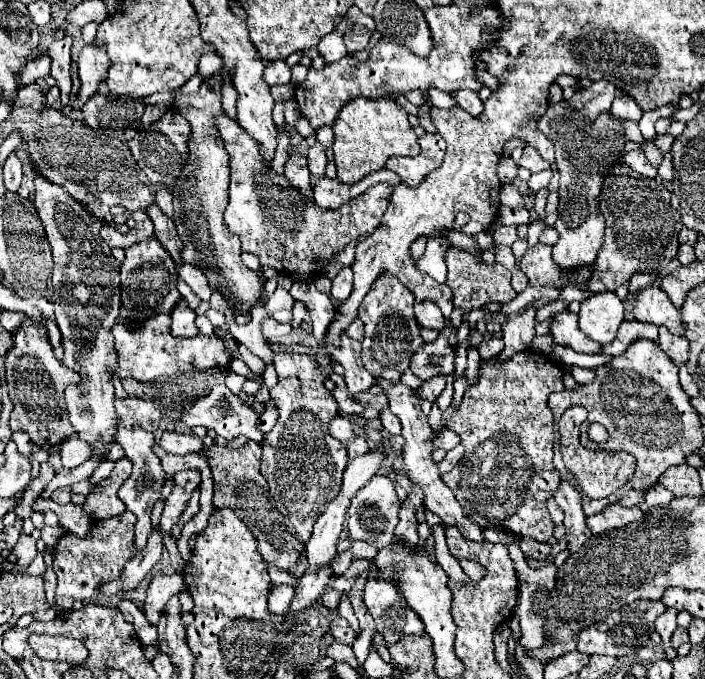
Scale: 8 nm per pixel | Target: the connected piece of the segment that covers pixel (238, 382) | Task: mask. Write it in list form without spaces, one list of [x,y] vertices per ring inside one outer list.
[[[226,371],[225,384],[232,391],[233,394],[238,395],[242,390],[242,385],[245,378],[232,371]]]

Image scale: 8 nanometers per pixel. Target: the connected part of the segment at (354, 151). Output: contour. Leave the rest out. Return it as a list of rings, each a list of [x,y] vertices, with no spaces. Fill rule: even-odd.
[[[355,98],[343,106],[339,112],[335,126],[335,142],[333,142],[333,154],[337,164],[337,180],[343,184],[355,184],[367,174],[385,168],[385,162],[391,156],[417,156],[419,142],[417,136],[407,120],[407,112],[399,108],[393,98]]]

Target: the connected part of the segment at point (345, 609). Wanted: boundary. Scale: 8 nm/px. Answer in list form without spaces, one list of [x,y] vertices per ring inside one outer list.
[[[343,594],[341,596],[341,600],[339,603],[339,616],[343,616],[355,630],[357,630],[357,636],[361,634],[361,628],[359,628],[359,622],[357,622],[357,618],[355,618],[355,614],[353,614],[353,606],[351,606],[349,598],[347,598],[347,594]]]

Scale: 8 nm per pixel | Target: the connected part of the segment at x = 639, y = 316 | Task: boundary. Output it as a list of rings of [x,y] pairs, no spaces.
[[[641,290],[635,296],[631,312],[639,322],[667,326],[675,336],[685,334],[685,326],[681,324],[681,310],[669,302],[669,296],[663,290]]]

